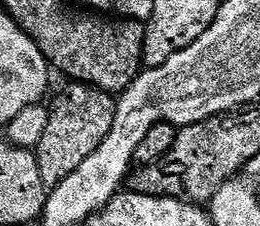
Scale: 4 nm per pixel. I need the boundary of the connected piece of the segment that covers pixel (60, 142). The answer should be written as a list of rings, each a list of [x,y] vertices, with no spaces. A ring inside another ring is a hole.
[[[68,84],[68,87],[50,102],[46,132],[34,150],[45,183],[55,184],[70,176],[70,172],[74,172],[74,168],[78,168],[88,156],[93,155],[106,140],[106,136],[110,136],[110,130],[114,128],[116,103],[117,99],[105,90],[83,84]]]

